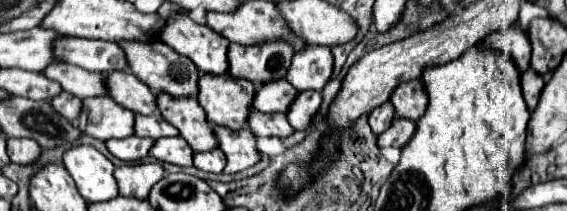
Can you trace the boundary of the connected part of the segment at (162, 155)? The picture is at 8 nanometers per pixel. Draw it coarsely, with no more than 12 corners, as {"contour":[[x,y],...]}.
{"contour":[[182,137],[154,143],[150,155],[162,163],[190,167],[194,151]]}

